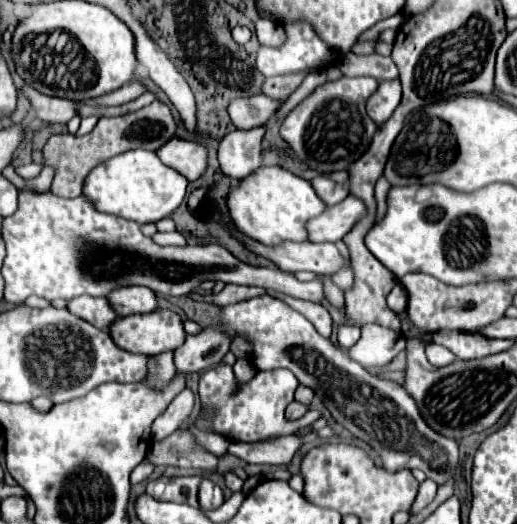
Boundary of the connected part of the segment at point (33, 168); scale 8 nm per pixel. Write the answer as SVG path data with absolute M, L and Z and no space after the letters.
M32 162L30 164L19 166L16 169L16 173L24 179L32 179L40 174L42 168L43 166Z

